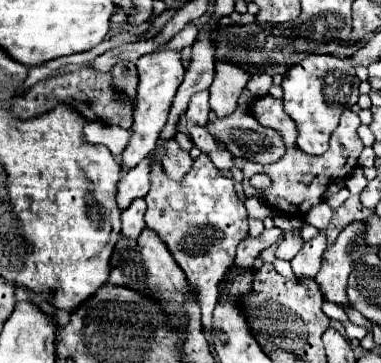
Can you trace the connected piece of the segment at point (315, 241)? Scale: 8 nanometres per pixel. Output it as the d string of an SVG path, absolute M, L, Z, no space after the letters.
M323 233L309 239L303 249L291 259L291 267L297 277L315 277L321 265L321 255L327 249L327 239Z

